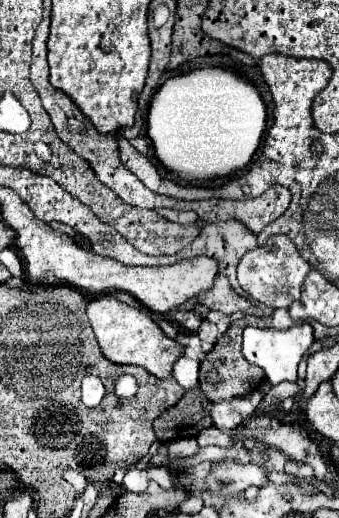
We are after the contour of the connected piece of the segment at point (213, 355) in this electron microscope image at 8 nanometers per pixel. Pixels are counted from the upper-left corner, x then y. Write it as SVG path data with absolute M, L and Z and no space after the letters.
M245 314L239 320L235 320L229 330L217 340L215 348L205 356L205 360L201 362L201 372L199 372L199 386L201 390L207 394L207 398L211 402L221 402L227 398L237 398L243 396L247 392L253 392L255 388L259 388L259 384L263 382L263 372L257 366L251 366L243 354L241 354L241 334L243 328L247 326L263 326L259 316L253 314Z

